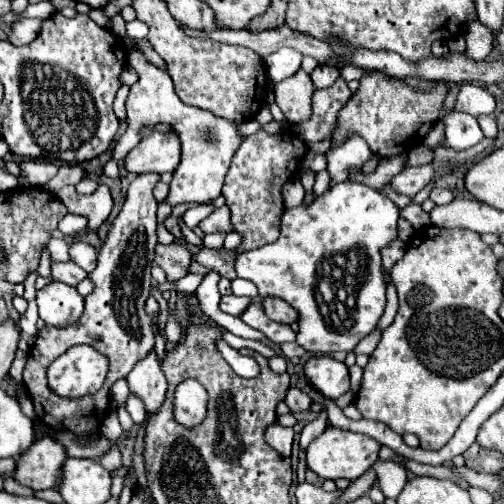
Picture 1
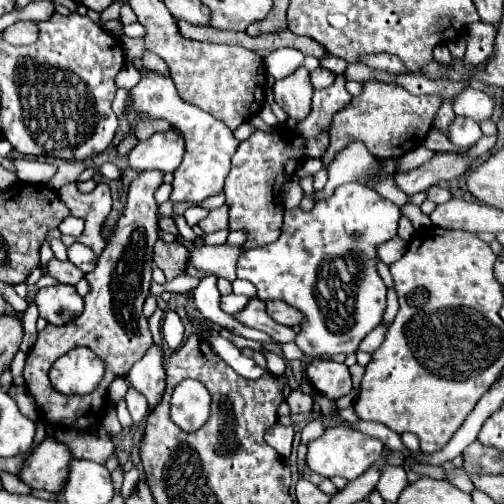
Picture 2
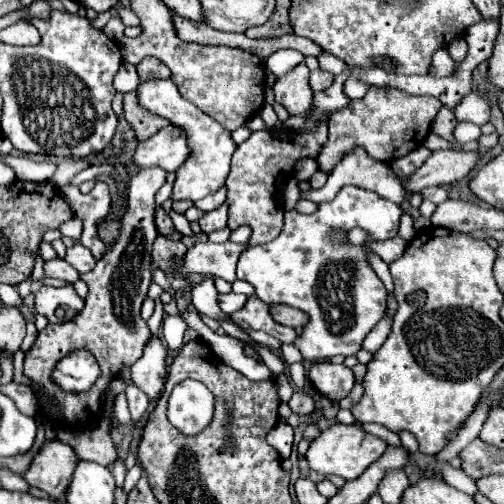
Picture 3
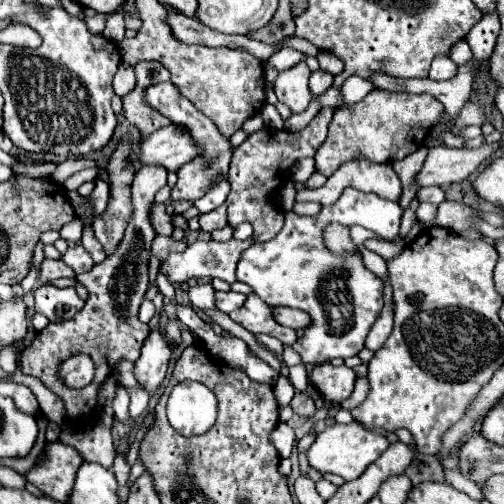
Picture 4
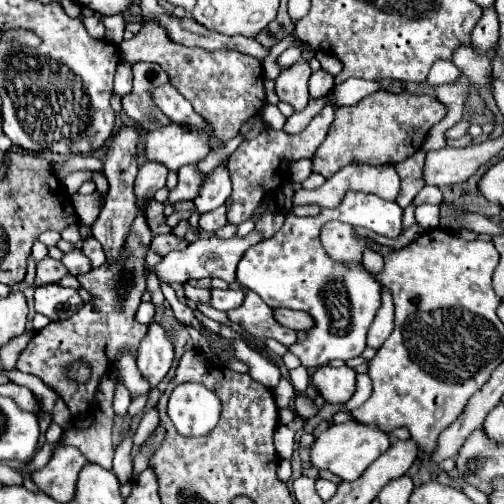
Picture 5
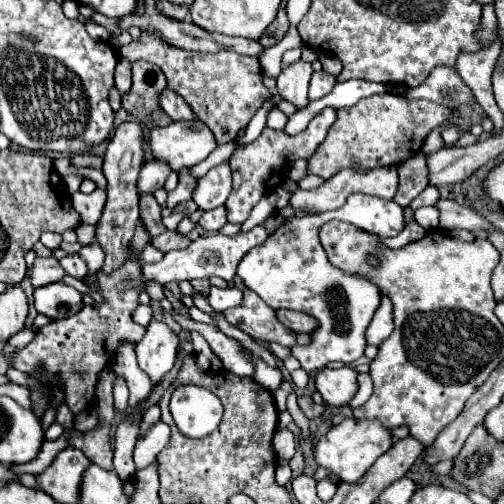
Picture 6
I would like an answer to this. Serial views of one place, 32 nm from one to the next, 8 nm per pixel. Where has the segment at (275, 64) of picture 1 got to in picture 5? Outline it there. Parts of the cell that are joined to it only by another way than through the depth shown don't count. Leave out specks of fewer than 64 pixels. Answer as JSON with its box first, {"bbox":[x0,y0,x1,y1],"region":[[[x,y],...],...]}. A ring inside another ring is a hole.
{"bbox":[278,48,302,68],"region":[[[288,48],[280,58],[278,58],[278,64],[280,68],[286,68],[290,66],[292,62],[298,62],[302,56],[300,56],[300,48]]]}

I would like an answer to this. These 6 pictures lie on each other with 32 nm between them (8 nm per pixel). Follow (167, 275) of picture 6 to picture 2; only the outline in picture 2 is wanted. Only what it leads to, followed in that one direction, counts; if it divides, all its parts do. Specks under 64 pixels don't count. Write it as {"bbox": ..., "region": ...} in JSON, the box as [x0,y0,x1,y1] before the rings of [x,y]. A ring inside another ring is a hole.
{"bbox":[188,244,242,282],"region":[[[198,244],[188,254],[188,266],[194,266],[196,270],[202,270],[206,274],[214,274],[234,282],[236,260],[240,252],[242,252],[240,246],[230,246],[230,244],[220,244],[220,246]]]}

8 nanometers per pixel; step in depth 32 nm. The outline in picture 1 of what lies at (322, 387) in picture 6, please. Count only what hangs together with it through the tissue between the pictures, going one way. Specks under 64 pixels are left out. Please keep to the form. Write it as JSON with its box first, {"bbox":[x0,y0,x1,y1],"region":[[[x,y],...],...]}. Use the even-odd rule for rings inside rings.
{"bbox":[304,356,350,400],"region":[[[312,356],[304,366],[304,374],[310,384],[330,400],[336,400],[350,390],[346,364],[334,360],[332,356]]]}

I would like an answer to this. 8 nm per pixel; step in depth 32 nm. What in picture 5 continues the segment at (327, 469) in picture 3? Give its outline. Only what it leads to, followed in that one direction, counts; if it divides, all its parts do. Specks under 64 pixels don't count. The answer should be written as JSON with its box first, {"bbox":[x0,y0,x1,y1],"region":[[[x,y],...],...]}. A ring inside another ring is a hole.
{"bbox":[310,418,390,482],"region":[[[352,418],[344,424],[332,424],[326,432],[322,432],[320,438],[312,444],[310,458],[316,468],[330,470],[332,474],[340,476],[344,482],[354,482],[388,448],[390,448],[388,432],[380,430],[376,424],[364,424],[364,422],[358,422]]]}

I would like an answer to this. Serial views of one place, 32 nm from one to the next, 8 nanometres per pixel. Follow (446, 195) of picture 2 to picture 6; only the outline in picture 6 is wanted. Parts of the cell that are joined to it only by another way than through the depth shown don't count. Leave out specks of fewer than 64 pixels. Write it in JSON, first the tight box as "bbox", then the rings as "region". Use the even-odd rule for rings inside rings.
{"bbox":[408,186,440,210],"region":[[[428,186],[420,196],[416,196],[416,198],[408,204],[408,208],[416,210],[416,208],[420,208],[420,206],[434,206],[438,198],[440,198],[440,192],[436,190],[436,186]]]}

